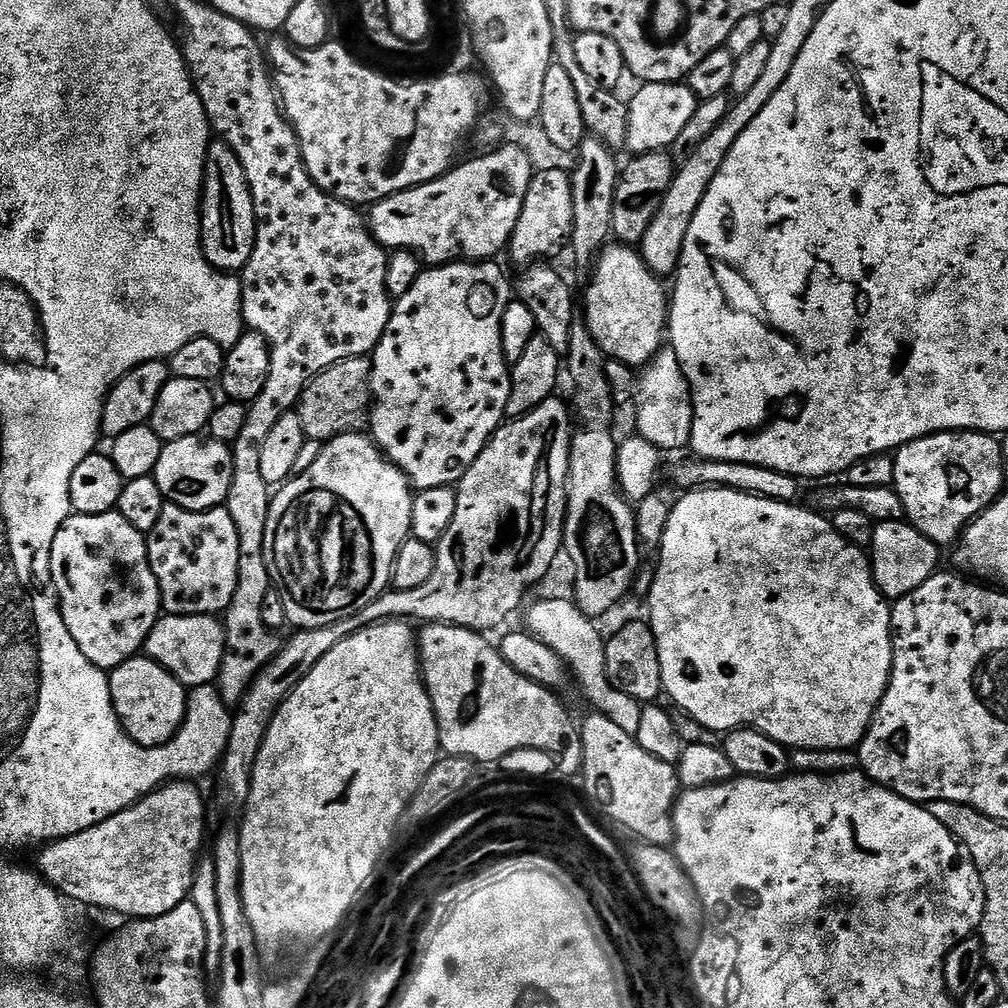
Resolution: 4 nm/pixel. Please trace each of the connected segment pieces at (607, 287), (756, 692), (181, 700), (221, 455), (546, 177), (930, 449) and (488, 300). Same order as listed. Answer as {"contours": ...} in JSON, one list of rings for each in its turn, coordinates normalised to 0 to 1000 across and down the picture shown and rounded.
{"contours":[[[[614,240],[604,241],[591,255],[585,273],[587,273],[587,279],[579,290],[577,313],[585,331],[589,331],[589,339],[593,339],[593,343],[603,357],[612,357],[622,361],[628,367],[638,366],[661,341],[665,294],[661,286],[659,290],[660,279],[643,267],[630,245]]],[[[698,482],[693,486],[680,487],[678,491],[667,504],[665,518],[661,518],[653,545],[655,557],[649,560],[651,572],[641,592],[642,614],[653,641],[661,690],[668,694],[666,697],[670,701],[696,716],[696,720],[715,728],[729,726],[732,722],[747,722],[768,732],[768,736],[777,738],[783,744],[841,746],[844,742],[845,745],[852,743],[879,688],[885,668],[885,604],[865,571],[862,549],[831,530],[820,511],[794,504],[793,499],[777,500],[775,496],[761,496],[713,482]]],[[[136,649],[124,659],[110,664],[107,680],[111,686],[111,698],[115,701],[119,719],[123,721],[123,726],[129,733],[143,742],[156,742],[173,732],[183,709],[187,706],[187,687],[160,659],[147,654],[146,650]]],[[[186,433],[168,437],[157,454],[154,469],[164,497],[189,508],[219,503],[226,495],[230,477],[230,445],[209,435]]],[[[540,167],[529,174],[525,188],[522,190],[518,210],[514,213],[506,239],[508,258],[515,264],[523,264],[529,260],[548,256],[551,250],[561,249],[567,237],[569,224],[569,192],[567,177],[563,170],[556,167]]],[[[928,429],[926,433],[911,435],[887,448],[887,474],[891,494],[895,494],[897,510],[919,534],[934,542],[947,541],[952,529],[967,512],[978,507],[997,487],[996,448],[987,432],[979,429]]],[[[453,260],[426,265],[418,269],[417,274],[392,299],[391,309],[379,335],[375,339],[373,348],[368,350],[369,359],[369,398],[367,401],[367,417],[369,413],[369,426],[367,432],[373,438],[381,453],[395,466],[401,468],[405,479],[413,486],[427,486],[435,482],[447,484],[455,481],[457,474],[470,462],[470,454],[478,450],[478,446],[484,440],[484,436],[492,430],[492,426],[501,420],[502,399],[506,399],[506,387],[508,386],[508,370],[506,362],[500,355],[498,347],[498,312],[502,308],[504,299],[509,297],[510,286],[506,281],[506,274],[495,266],[492,260]]]]}

